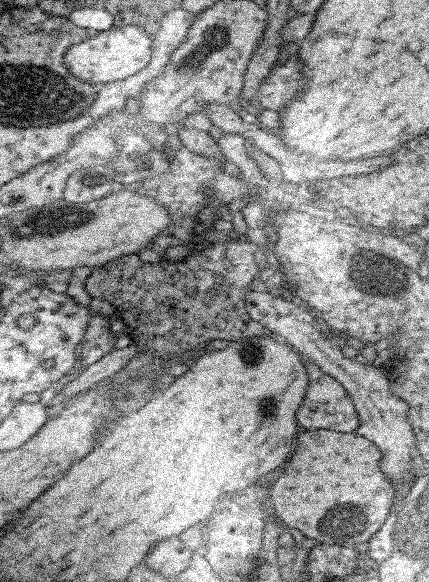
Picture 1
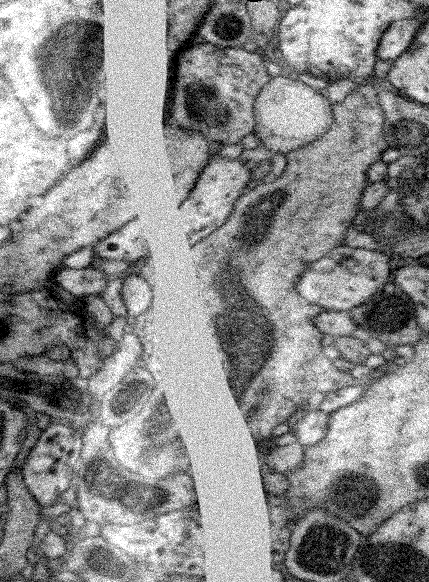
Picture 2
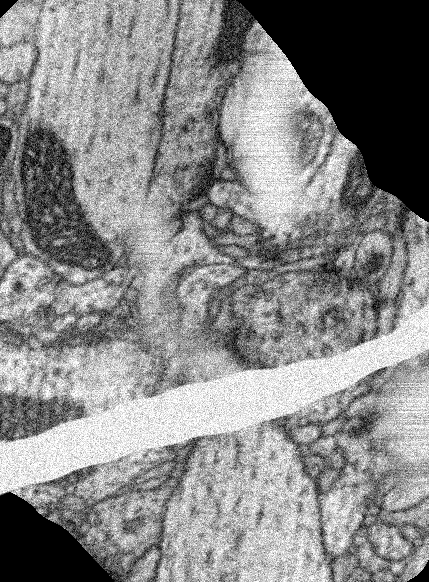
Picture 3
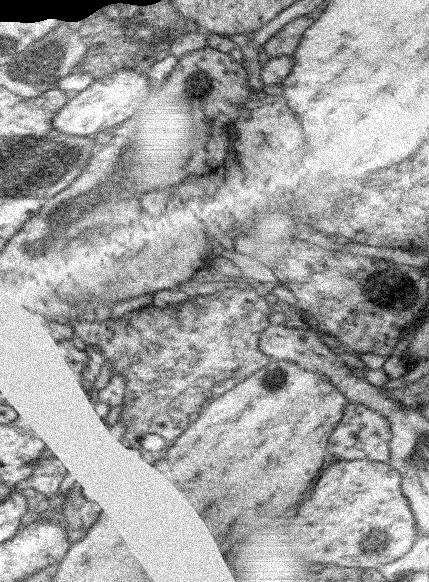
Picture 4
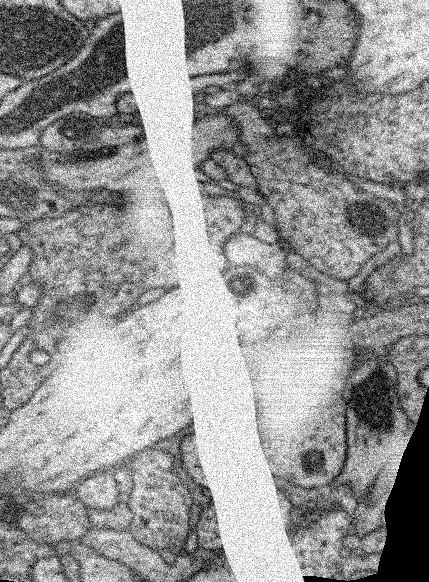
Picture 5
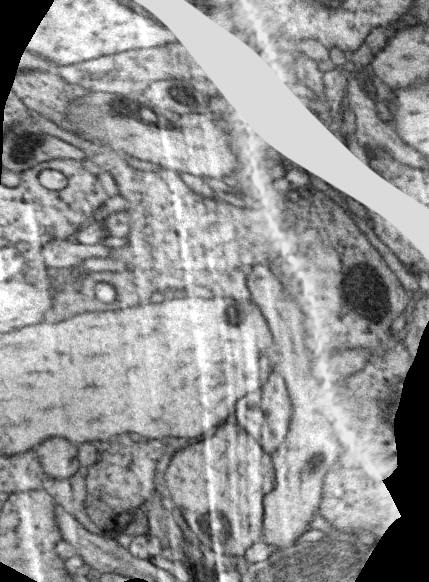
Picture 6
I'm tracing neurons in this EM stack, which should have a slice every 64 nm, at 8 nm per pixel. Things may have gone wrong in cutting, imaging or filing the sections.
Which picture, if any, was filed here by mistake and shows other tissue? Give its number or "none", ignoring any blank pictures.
2

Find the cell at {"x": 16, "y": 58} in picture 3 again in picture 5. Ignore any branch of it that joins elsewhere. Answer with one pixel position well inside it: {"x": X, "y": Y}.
{"x": 99, "y": 491}

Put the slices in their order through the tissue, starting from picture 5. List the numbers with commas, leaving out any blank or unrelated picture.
5, 4, 6, 1, 3

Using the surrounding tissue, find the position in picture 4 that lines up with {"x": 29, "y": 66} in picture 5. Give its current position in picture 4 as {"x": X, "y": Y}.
{"x": 39, "y": 189}

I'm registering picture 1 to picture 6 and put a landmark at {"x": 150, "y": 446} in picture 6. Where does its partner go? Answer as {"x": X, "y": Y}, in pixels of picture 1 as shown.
{"x": 244, "y": 495}

